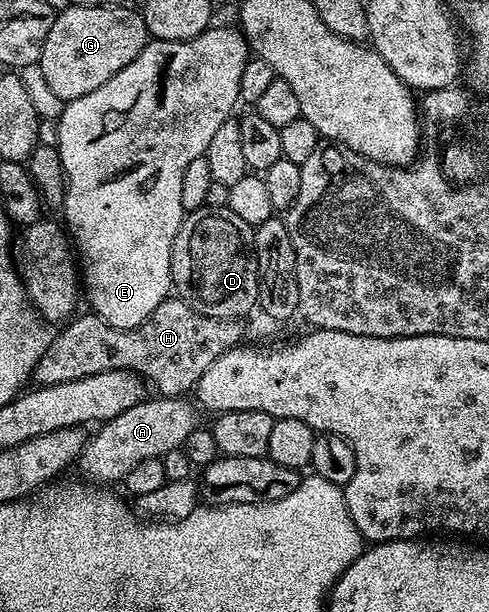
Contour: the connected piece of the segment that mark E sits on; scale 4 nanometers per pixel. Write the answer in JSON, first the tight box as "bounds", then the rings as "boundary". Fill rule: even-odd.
{"bounds":[55,26,250,330],"boundary":[[[215,26],[203,30],[198,36],[185,42],[149,41],[141,54],[130,64],[126,64],[122,72],[118,72],[118,76],[110,76],[110,80],[106,80],[102,88],[94,88],[94,92],[67,103],[64,111],[58,115],[58,140],[55,147],[60,151],[62,168],[68,177],[68,191],[62,207],[62,215],[64,214],[65,218],[63,221],[70,231],[70,238],[74,243],[79,265],[82,267],[82,286],[86,291],[86,298],[88,294],[89,304],[92,305],[89,306],[91,313],[106,320],[106,324],[114,328],[129,330],[142,324],[150,316],[150,312],[154,312],[154,308],[158,308],[158,304],[162,304],[164,299],[169,297],[173,289],[172,245],[186,213],[182,208],[182,172],[186,172],[190,160],[198,160],[207,155],[214,132],[218,132],[218,128],[222,128],[222,124],[233,117],[232,109],[240,102],[238,80],[242,80],[242,68],[246,68],[250,57],[248,42],[239,29]]]}

